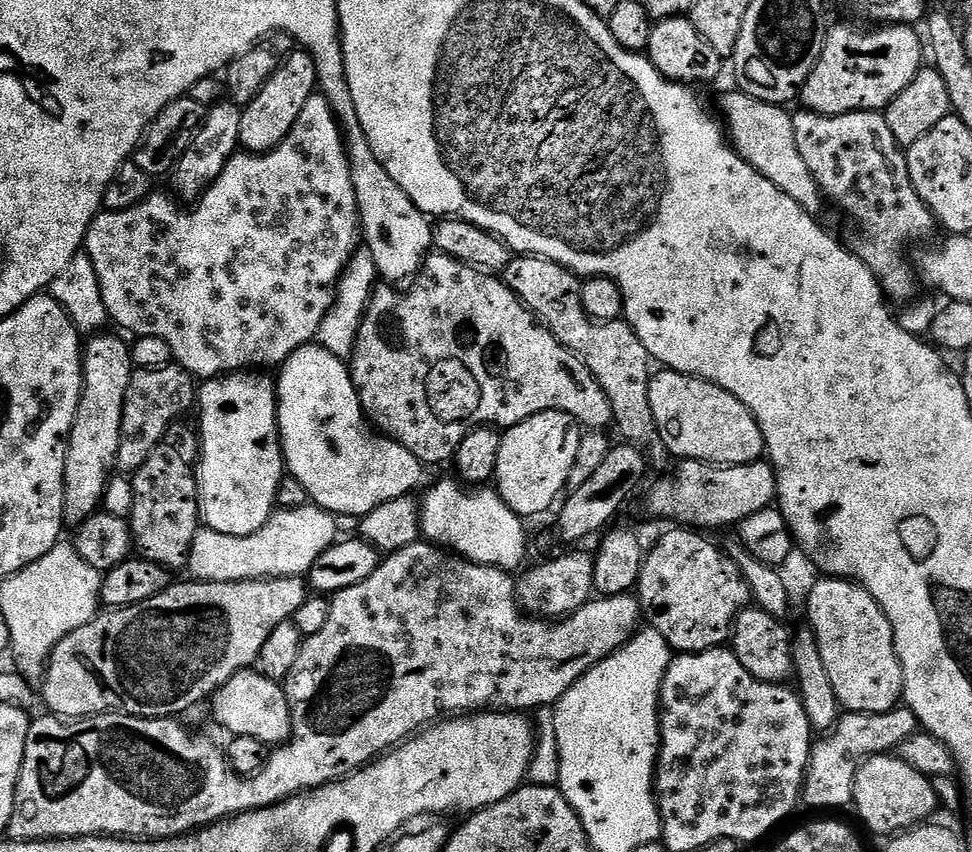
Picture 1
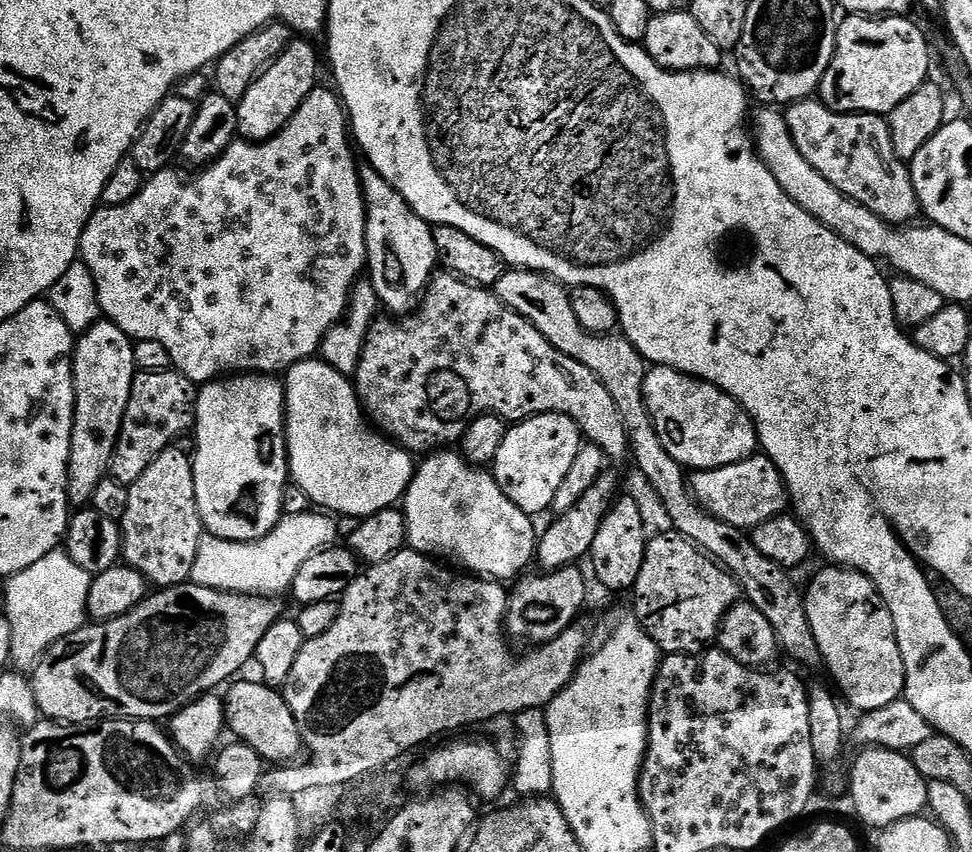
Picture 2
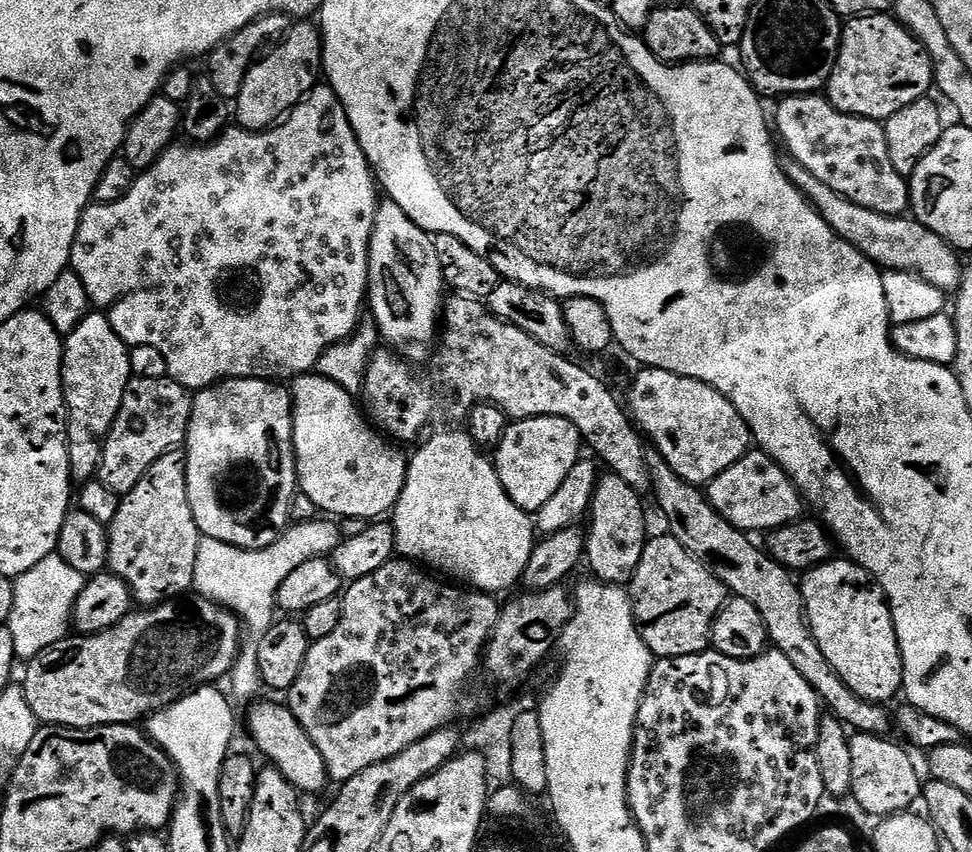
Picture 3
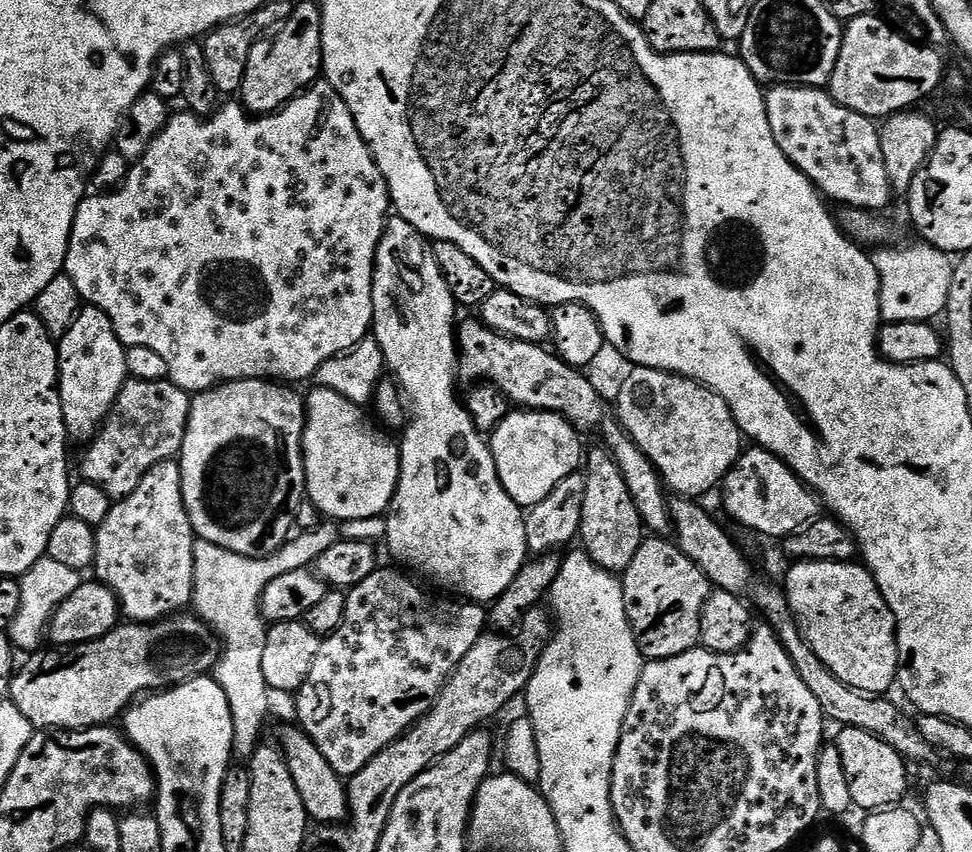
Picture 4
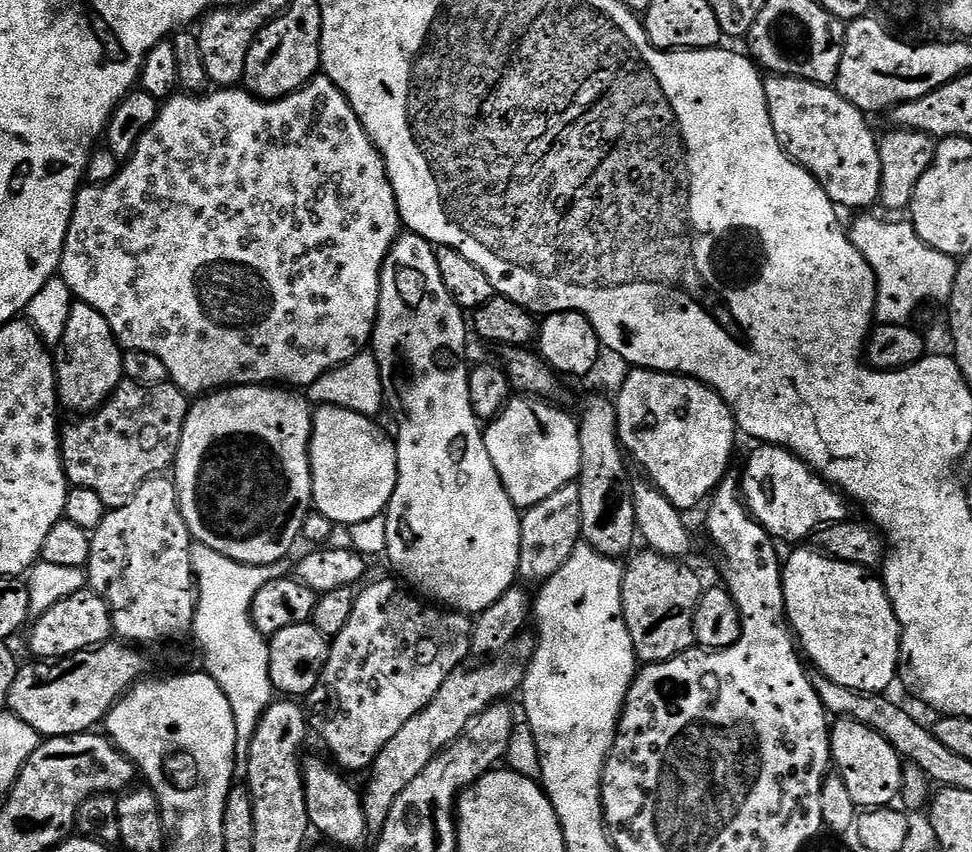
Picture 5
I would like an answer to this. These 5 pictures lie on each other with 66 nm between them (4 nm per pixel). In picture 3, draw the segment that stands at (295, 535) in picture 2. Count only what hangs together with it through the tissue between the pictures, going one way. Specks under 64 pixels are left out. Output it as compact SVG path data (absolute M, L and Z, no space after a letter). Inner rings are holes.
M332 518L292 524L281 532L273 544L258 550L246 550L205 536L198 542L198 558L194 558L192 586L195 595L204 596L210 602L227 608L240 619L247 635L249 632L252 638L259 638L270 630L274 622L272 612L277 611L278 586L293 570L298 570L302 562L310 562L316 556L327 557L340 545L341 539L339 523Z

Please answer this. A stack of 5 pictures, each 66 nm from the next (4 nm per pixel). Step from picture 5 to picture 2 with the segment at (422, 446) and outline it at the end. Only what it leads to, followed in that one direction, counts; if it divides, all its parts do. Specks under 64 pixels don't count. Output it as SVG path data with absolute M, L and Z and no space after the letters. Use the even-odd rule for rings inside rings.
M361 163L359 170L366 206L366 272L383 311L393 317L403 318L417 307L437 271L434 228L408 205L406 198L402 198L402 194L398 194L398 190L394 190L394 186L390 186L390 182L386 182L386 178L382 178L382 174L378 174L371 164ZM437 450L431 454L425 455L424 460L419 461L418 467L412 473L412 481L405 492L402 501L402 511L404 513L404 529L408 532L407 547L413 548L416 552L420 552L424 556L439 558L444 562L451 562L453 565L461 564L465 573L487 578L490 580L498 580L501 582L512 582L517 579L525 571L524 568L529 563L533 563L536 554L536 541L538 539L538 528L535 528L533 517L528 516L522 510L518 510L518 506L514 506L514 502L510 502L510 498L506 498L506 494L498 486L495 475L491 471L485 470L483 467L475 464L467 464L463 456L456 450Z

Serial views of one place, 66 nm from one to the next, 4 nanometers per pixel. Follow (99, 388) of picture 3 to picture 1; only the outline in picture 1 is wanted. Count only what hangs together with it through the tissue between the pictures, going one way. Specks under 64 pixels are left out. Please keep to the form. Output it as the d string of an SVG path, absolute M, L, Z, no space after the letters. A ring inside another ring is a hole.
M93 335L89 339L92 341L83 345L84 389L80 395L80 409L68 439L64 471L64 522L68 526L79 526L86 522L86 518L101 511L104 491L116 468L122 410L134 365L129 341L104 335Z

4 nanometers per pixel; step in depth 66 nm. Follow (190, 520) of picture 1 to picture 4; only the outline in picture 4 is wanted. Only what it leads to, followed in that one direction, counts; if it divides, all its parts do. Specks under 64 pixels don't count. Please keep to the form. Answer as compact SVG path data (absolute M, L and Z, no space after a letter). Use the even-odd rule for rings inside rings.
M175 459L163 460L138 482L138 490L113 503L106 522L96 528L95 579L115 592L125 621L153 624L191 605L192 547L197 539L182 498L179 463Z

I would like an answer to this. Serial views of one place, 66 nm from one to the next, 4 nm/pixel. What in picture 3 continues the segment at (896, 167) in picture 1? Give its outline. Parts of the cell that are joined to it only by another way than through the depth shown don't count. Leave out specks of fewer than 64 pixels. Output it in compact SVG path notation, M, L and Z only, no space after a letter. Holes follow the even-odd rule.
M820 94L785 96L777 104L780 105L776 108L776 120L774 116L775 131L778 136L780 131L780 136L792 155L791 159L810 170L810 174L814 174L818 182L826 182L830 190L878 214L898 216L909 211L908 180L902 174L898 174L898 170L894 170L894 164L890 162L890 152L886 150L886 134L881 121L840 112Z

